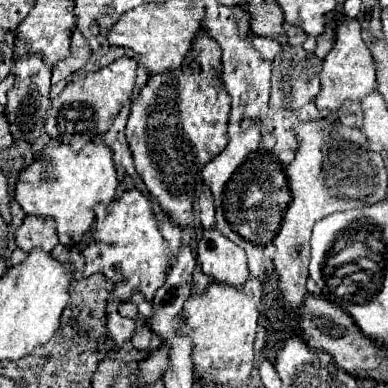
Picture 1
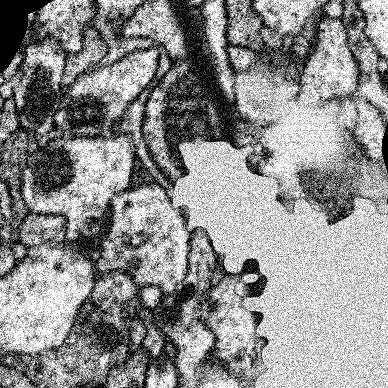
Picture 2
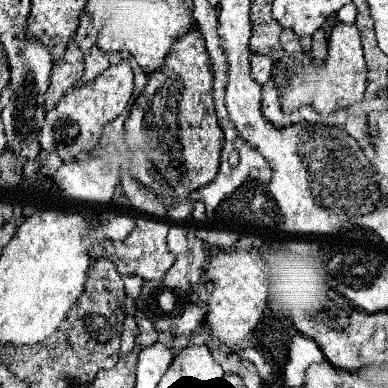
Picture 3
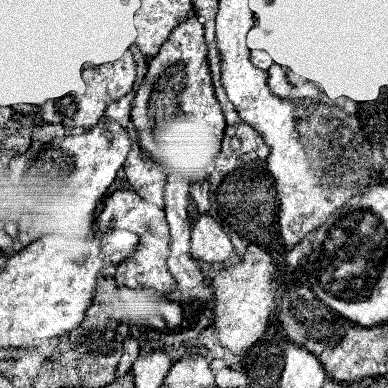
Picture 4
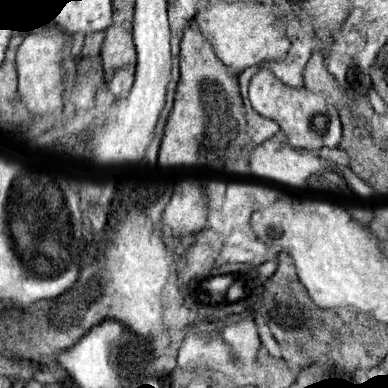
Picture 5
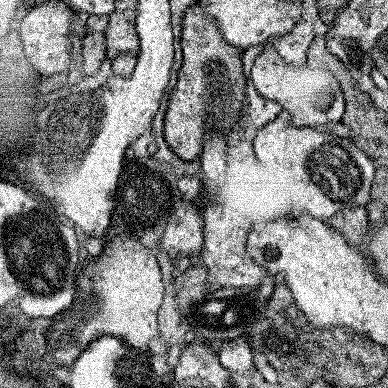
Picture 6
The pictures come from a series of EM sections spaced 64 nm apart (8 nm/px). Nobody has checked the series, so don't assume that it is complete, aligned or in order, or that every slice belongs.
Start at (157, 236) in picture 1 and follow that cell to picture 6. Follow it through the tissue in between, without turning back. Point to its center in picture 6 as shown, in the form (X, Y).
(225, 225)

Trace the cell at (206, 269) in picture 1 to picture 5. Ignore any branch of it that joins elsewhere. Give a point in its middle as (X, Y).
(187, 213)

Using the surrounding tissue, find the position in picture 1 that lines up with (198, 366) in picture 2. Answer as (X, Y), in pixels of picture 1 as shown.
(185, 370)

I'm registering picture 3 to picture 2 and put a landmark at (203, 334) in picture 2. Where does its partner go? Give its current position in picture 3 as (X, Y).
(190, 322)

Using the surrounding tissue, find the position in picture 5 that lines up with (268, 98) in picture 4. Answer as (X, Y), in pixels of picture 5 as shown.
(113, 133)

